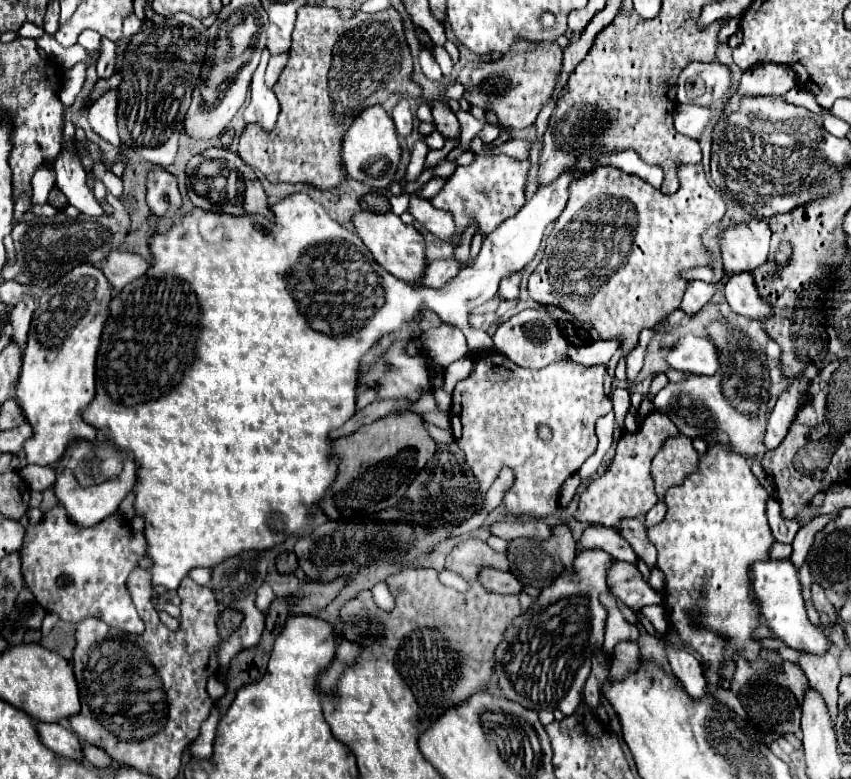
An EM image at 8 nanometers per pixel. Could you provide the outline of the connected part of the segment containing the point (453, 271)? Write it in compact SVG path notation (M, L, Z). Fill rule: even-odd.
M444 259L444 261L430 261L422 279L424 287L442 287L444 283L448 283L450 279L454 279L454 275L458 275L458 271L462 271L464 265L456 259Z

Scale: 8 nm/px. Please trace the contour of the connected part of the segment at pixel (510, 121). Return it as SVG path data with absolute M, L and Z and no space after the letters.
M514 43L510 53L502 55L498 61L468 63L460 71L458 81L466 87L466 101L494 111L500 125L506 129L524 129L536 121L544 103L552 101L562 71L562 57L564 49L558 43Z

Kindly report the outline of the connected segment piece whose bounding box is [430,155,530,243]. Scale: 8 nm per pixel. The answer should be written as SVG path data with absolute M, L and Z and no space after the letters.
M506 155L498 157L476 157L476 161L468 167L458 167L454 175L448 177L448 183L444 189L430 199L430 203L438 209L446 209L454 215L456 225L458 225L458 235L452 243L458 243L460 233L466 229L468 221L474 219L478 225L478 231L484 235L492 233L502 221L512 217L522 205L524 205L524 185L526 185L526 175L528 175L530 163L526 161L516 161Z

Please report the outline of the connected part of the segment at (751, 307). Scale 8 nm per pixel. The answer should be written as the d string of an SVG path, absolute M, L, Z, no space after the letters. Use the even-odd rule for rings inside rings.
M740 273L730 277L724 289L726 301L734 313L756 321L762 321L766 319L766 315L770 315L770 303L766 303L758 295L758 287L754 283L752 273Z

